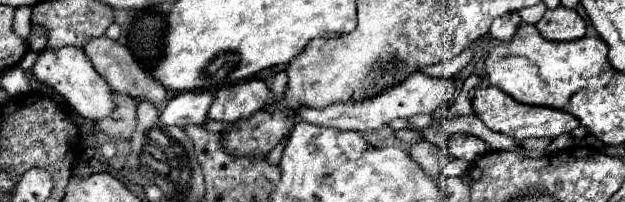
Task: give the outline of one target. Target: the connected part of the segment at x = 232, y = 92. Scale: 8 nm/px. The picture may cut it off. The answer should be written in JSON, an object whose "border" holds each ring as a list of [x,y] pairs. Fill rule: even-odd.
{"border":[[[259,79],[221,87],[215,93],[213,105],[209,109],[209,119],[227,121],[227,123],[237,119],[247,119],[257,109],[265,107],[267,95],[269,95],[269,89]]]}

